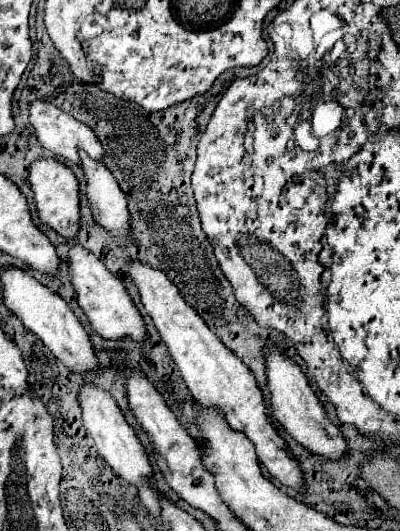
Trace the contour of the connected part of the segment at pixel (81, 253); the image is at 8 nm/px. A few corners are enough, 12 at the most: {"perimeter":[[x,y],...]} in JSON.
{"perimeter":[[74,243],[78,303],[104,339],[148,331],[122,279]]}

